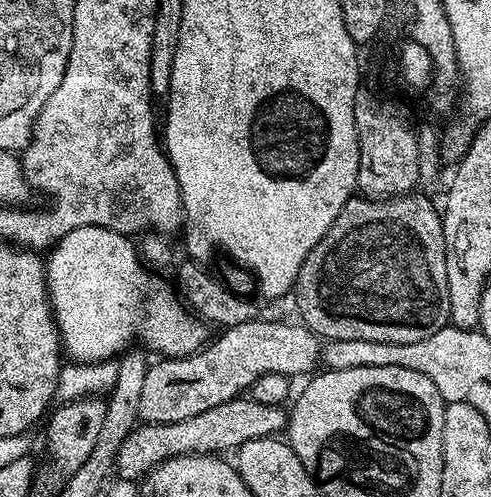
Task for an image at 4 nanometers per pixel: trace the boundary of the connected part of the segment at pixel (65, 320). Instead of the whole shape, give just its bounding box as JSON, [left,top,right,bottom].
[44,227,211,363]

